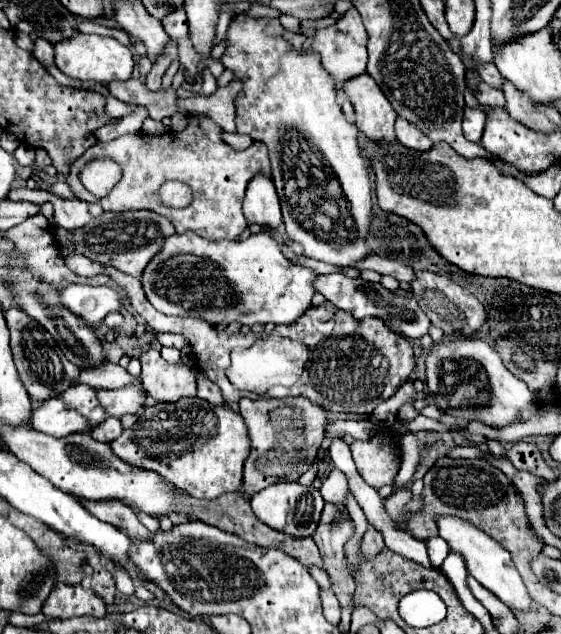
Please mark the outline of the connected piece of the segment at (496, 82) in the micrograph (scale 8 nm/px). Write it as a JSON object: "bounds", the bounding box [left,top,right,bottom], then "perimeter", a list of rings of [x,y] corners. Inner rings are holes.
{"bounds":[476,61,502,87],"perimeter":[[[490,61],[490,63],[478,63],[476,65],[476,71],[480,73],[480,79],[484,81],[484,83],[488,83],[488,85],[492,85],[492,87],[500,87],[500,83],[502,83],[502,77],[500,77],[500,73],[498,73],[498,69],[496,69],[496,65]]]}

